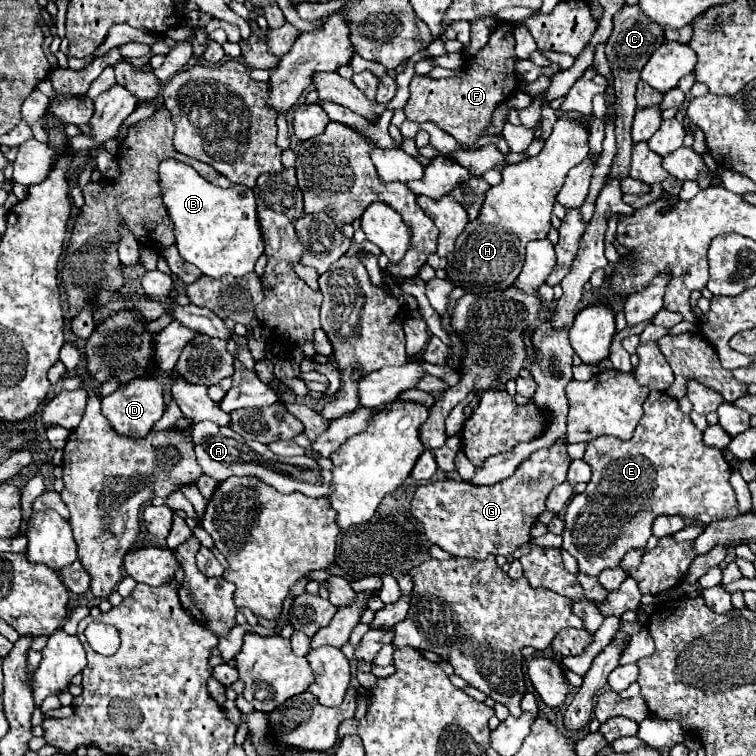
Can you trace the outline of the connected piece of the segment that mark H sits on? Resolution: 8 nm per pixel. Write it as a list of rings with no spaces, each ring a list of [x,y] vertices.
[[[563,116],[557,118],[551,136],[545,140],[543,150],[537,156],[505,166],[501,184],[489,188],[477,220],[467,224],[465,232],[457,238],[455,250],[447,256],[447,278],[455,280],[465,292],[509,288],[523,268],[525,246],[531,240],[547,238],[555,196],[563,186],[567,172],[589,154],[587,140],[587,124]]]

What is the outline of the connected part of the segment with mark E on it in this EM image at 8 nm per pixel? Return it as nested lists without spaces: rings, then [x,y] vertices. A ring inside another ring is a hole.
[[[651,390],[643,404],[643,418],[639,420],[631,440],[615,440],[611,436],[601,436],[589,442],[583,460],[591,466],[593,478],[583,494],[573,496],[565,512],[563,530],[563,550],[567,550],[579,562],[579,572],[589,576],[599,576],[605,568],[615,568],[621,558],[633,548],[645,548],[653,520],[661,514],[677,514],[701,524],[711,524],[721,518],[737,516],[737,498],[729,484],[731,466],[723,458],[719,448],[707,446],[703,442],[703,432],[699,432],[691,418],[679,410],[675,398],[667,392]]]

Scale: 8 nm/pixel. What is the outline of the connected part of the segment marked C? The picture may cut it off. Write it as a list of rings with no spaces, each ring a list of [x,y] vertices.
[[[623,6],[623,10],[619,10],[613,16],[613,32],[607,40],[605,46],[605,54],[607,54],[607,62],[611,66],[613,78],[615,78],[615,96],[617,96],[617,120],[615,120],[615,134],[617,134],[617,156],[613,160],[611,166],[611,174],[609,176],[619,176],[625,178],[627,176],[627,168],[631,164],[631,150],[633,150],[633,140],[631,140],[631,126],[633,126],[633,116],[635,116],[635,84],[639,80],[641,68],[647,64],[649,56],[665,42],[663,36],[663,28],[659,24],[655,24],[653,20],[649,20],[647,14],[641,12],[639,6]]]

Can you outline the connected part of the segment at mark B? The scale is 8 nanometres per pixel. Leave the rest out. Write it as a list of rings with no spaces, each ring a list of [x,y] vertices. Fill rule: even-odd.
[[[173,158],[165,160],[159,164],[159,178],[161,178],[161,188],[163,188],[163,202],[167,204],[167,212],[175,224],[175,238],[177,238],[177,248],[183,260],[195,264],[205,276],[219,278],[223,274],[233,274],[233,276],[245,276],[253,272],[255,262],[263,254],[263,234],[259,228],[259,218],[257,218],[257,202],[253,196],[253,190],[249,186],[229,186],[229,188],[219,188],[201,178],[191,166],[177,162]]]

